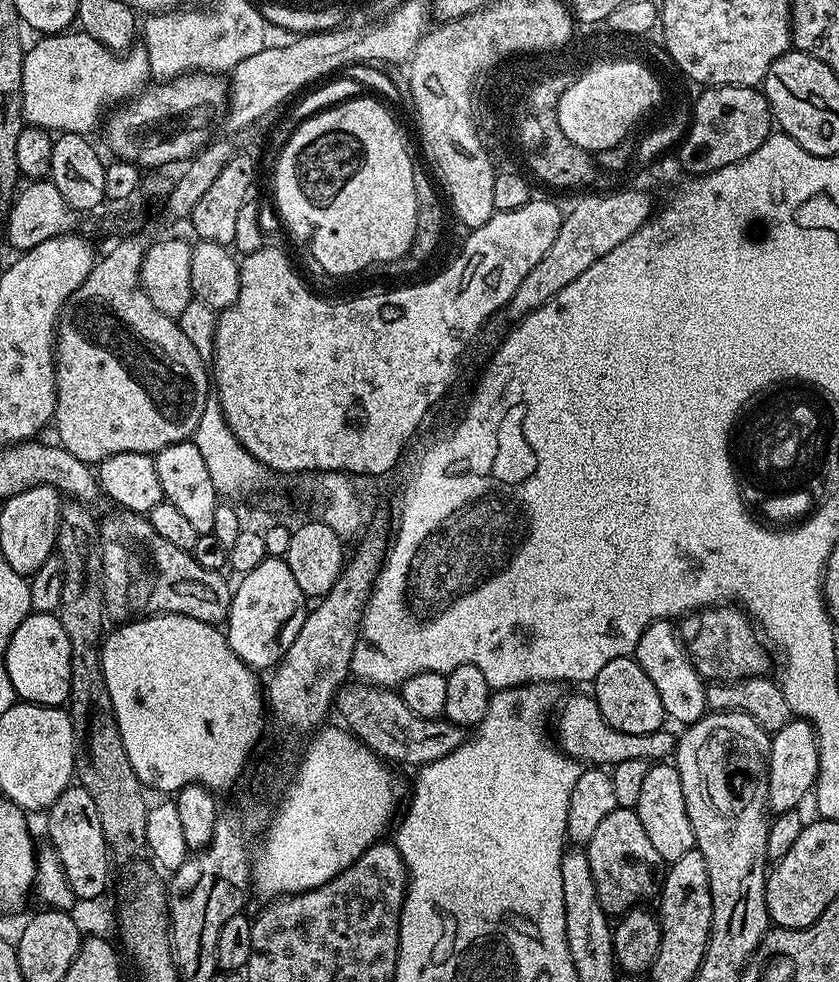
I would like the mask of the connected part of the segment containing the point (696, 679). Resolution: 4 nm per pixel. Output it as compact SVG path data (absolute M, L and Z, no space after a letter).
M668 620L654 622L652 627L644 632L644 636L638 638L634 658L641 664L642 670L646 670L646 678L654 682L654 690L658 690L658 698L662 698L662 706L669 717L676 716L680 726L687 726L700 720L702 710L708 708L706 691L702 690L702 677L684 649L684 642L680 639L675 623Z

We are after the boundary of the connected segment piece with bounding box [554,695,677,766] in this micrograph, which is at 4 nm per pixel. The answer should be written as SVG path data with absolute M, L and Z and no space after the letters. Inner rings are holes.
M591 695L588 696L572 696L563 701L559 705L558 715L554 720L554 736L558 741L558 747L565 756L572 757L573 761L579 762L584 766L615 766L622 762L630 762L631 760L647 760L649 762L664 762L675 753L677 737L671 736L668 730L651 732L650 734L622 734L618 730L614 730L606 722L606 718L602 718L602 714L598 710L595 699Z

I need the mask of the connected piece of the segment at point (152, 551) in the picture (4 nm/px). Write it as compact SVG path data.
M112 510L100 524L100 539L102 545L102 587L104 589L104 614L109 621L127 622L141 616L159 616L160 613L182 614L190 618L198 618L198 622L223 625L228 618L230 602L232 601L233 585L227 584L219 572L211 572L193 558L191 552L178 550L150 526L147 515L139 512Z

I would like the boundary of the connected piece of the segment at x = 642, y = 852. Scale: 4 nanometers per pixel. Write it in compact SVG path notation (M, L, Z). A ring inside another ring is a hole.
M618 806L608 814L589 838L586 851L600 906L609 917L620 918L633 911L639 905L636 903L651 890L652 883L655 880L657 883L658 876L648 869L648 864L659 865L660 855L650 846L650 838L646 838L646 830L642 830L642 822L638 822L633 809Z

